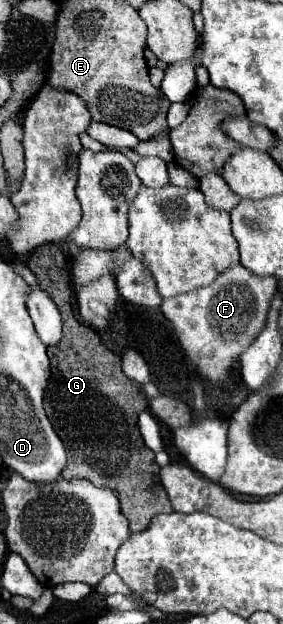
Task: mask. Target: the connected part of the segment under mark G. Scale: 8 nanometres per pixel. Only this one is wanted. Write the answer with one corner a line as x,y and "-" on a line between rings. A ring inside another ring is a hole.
44,244
34,250
26,266
36,276
40,288
54,300
64,322
64,336
60,344
48,348
52,370
46,388
48,398
44,398
46,416
64,442
68,454
68,464
62,470
62,476
80,476
92,480
92,484
118,492
122,514
130,522
130,532
140,532
156,514
172,512
164,486
158,478
160,466
154,462
154,452
142,444
138,430
138,414
148,408
148,398
142,392
142,384
130,380
122,372
120,356
106,350
90,326
86,338
86,326
78,322
70,304
72,290
66,254
56,244
-
54,264
64,270
58,284
52,284
46,278
46,270

